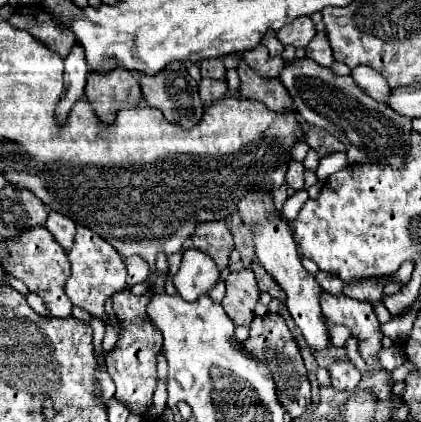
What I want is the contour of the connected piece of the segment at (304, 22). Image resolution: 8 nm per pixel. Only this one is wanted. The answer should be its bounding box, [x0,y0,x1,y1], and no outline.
[278,16,316,48]

